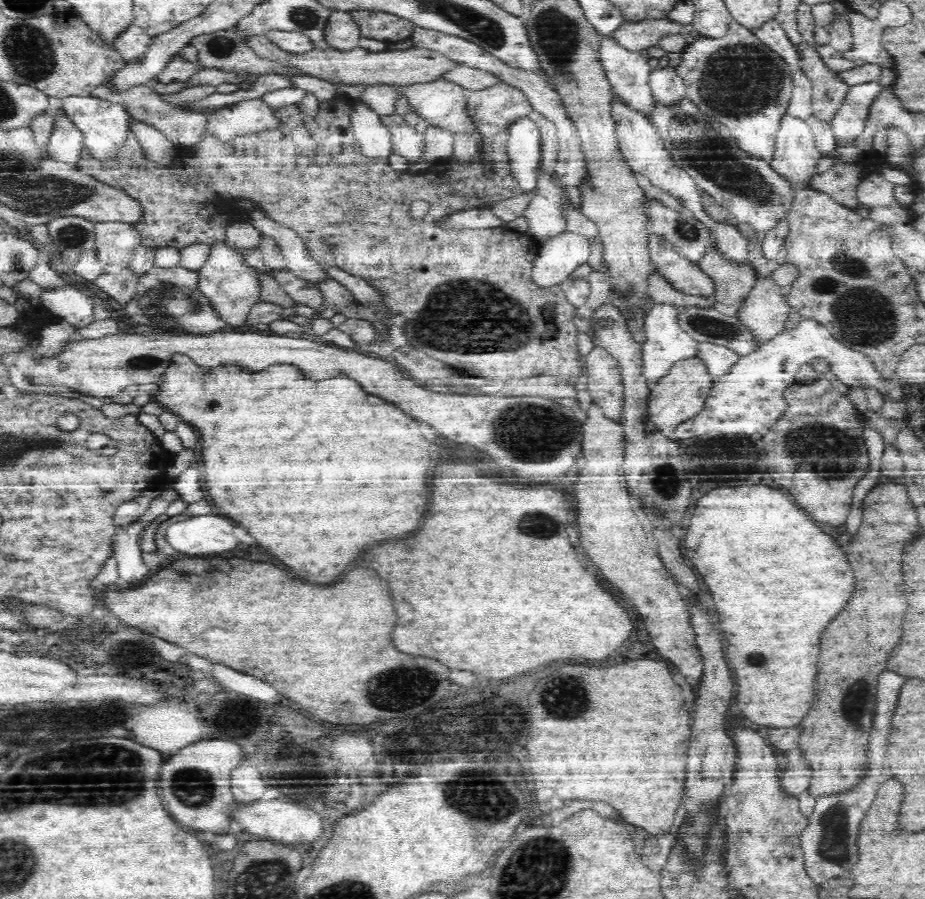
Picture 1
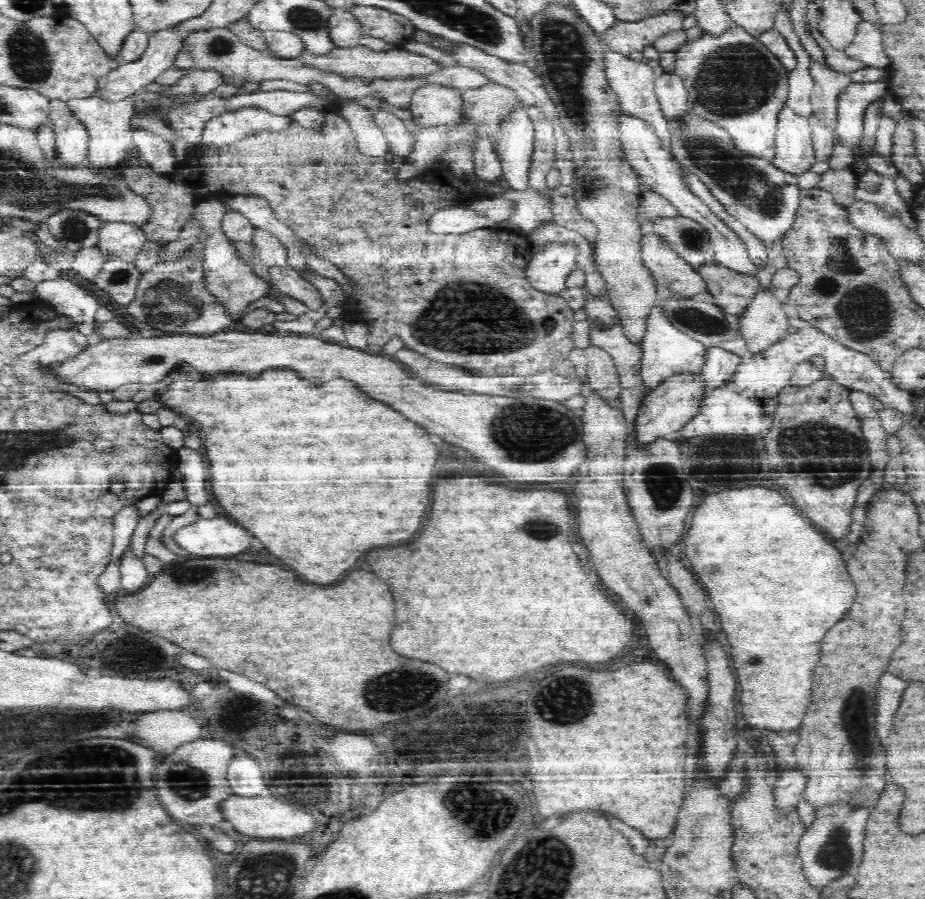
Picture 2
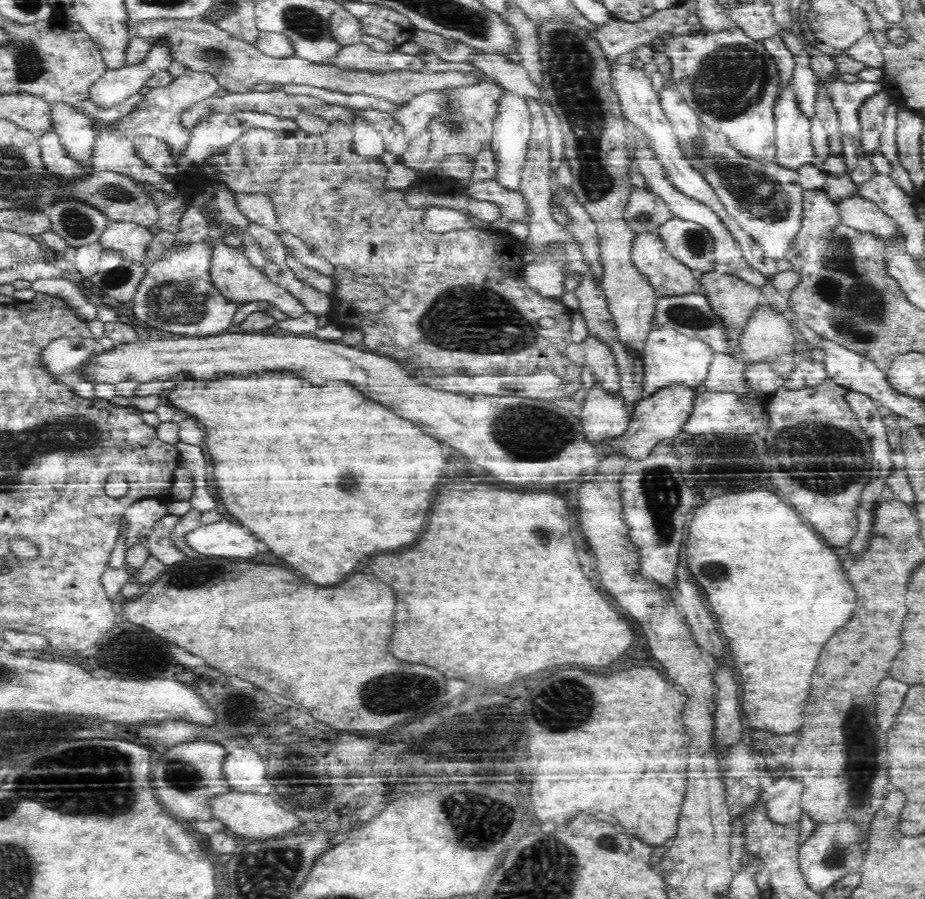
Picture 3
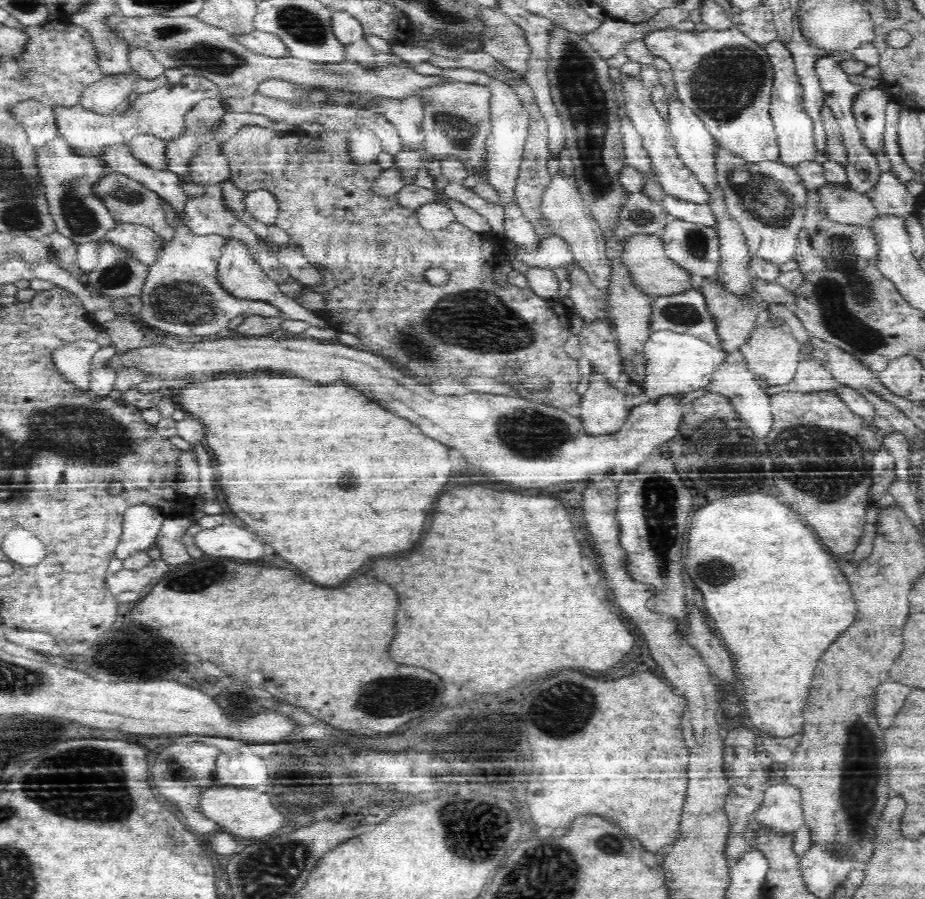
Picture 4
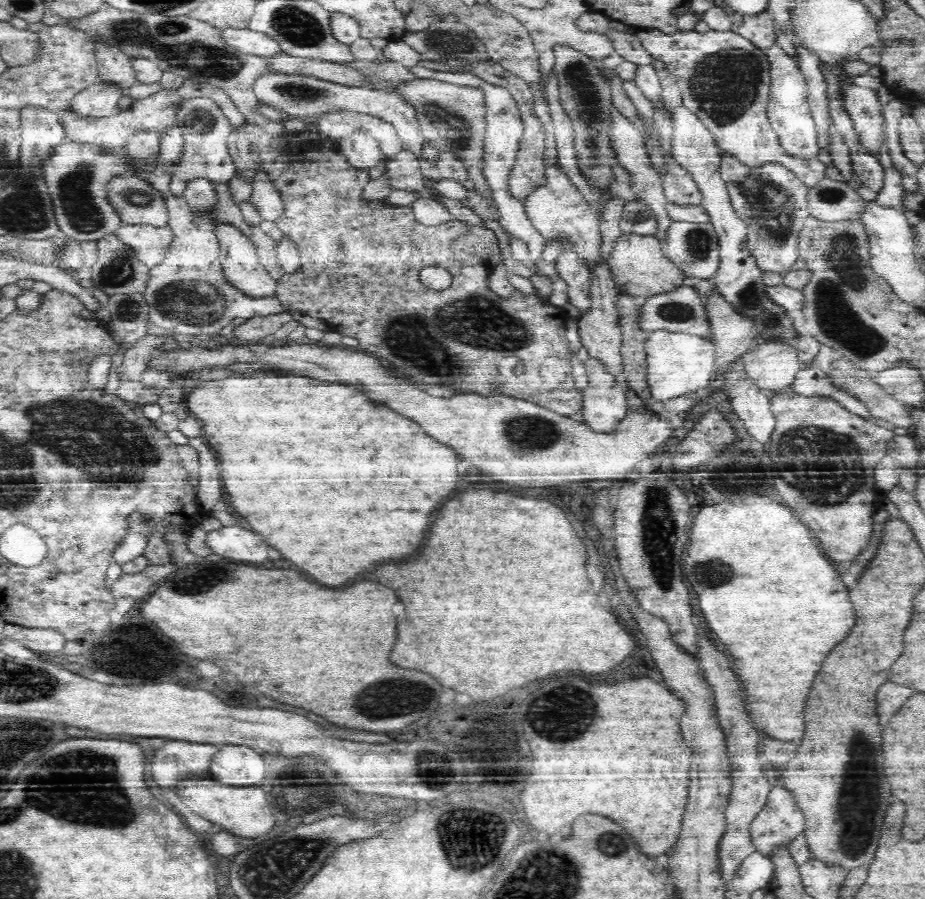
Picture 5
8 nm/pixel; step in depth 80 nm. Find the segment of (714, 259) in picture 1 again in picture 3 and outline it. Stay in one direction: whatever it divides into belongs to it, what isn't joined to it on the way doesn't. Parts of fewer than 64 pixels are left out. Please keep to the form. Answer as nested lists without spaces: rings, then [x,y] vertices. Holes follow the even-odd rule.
[[[714,267],[702,272],[699,281],[702,290],[708,293],[712,309],[729,326],[730,335],[737,332],[740,338],[748,316],[762,301],[760,286],[734,274],[720,274]]]

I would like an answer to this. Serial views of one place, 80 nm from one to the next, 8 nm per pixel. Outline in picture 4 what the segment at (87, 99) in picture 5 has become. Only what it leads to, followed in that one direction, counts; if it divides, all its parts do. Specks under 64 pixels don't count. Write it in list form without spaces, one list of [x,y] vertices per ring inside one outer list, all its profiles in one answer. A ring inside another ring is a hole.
[[[135,70],[106,74],[98,82],[90,84],[80,101],[85,109],[106,115],[118,104],[134,94],[137,84],[143,76]]]

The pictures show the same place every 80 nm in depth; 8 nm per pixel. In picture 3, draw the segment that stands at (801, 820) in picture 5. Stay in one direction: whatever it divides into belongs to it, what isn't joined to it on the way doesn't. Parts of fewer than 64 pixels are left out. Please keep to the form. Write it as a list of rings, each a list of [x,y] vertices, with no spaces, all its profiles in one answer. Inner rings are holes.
[[[782,776],[763,791],[766,799],[769,816],[772,820],[779,820],[782,824],[799,822],[801,815],[801,800],[804,784],[798,778]]]

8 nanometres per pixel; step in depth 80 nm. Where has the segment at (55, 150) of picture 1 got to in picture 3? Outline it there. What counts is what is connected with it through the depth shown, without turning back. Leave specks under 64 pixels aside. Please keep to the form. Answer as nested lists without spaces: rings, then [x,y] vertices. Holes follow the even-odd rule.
[[[64,102],[51,104],[52,130],[56,131],[64,153],[82,164],[88,163],[94,142],[94,127],[86,115]]]

